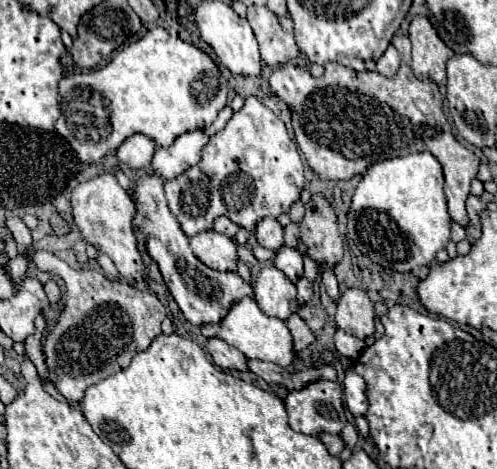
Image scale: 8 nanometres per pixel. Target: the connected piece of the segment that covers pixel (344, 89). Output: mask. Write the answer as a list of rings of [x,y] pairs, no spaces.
[[[395,36],[393,46],[401,54],[401,68],[393,78],[385,78],[379,72],[355,72],[345,68],[343,64],[331,62],[325,64],[325,74],[321,78],[311,76],[309,70],[297,68],[291,64],[281,66],[271,74],[271,88],[273,92],[285,100],[291,108],[293,116],[293,132],[297,138],[297,144],[301,152],[307,156],[309,166],[315,170],[315,174],[323,180],[349,180],[355,174],[367,172],[369,166],[375,162],[387,160],[387,158],[397,158],[397,156],[407,156],[411,152],[419,150],[429,150],[443,166],[445,174],[445,194],[447,194],[447,206],[453,222],[461,224],[467,228],[469,216],[465,212],[465,200],[469,196],[469,184],[477,176],[480,160],[474,156],[470,148],[465,148],[459,144],[451,132],[451,126],[443,114],[441,106],[441,94],[435,82],[427,80],[421,82],[415,78],[411,72],[411,42],[405,36]]]

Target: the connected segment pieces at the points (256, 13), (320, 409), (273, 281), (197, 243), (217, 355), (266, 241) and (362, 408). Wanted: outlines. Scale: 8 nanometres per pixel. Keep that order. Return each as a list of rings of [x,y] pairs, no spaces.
[[[249,6],[247,22],[251,24],[251,28],[257,36],[261,58],[267,60],[265,62],[267,66],[273,68],[279,64],[277,60],[297,58],[299,48],[295,44],[291,18],[287,18],[287,22],[285,22],[265,6]]]
[[[317,380],[313,384],[305,386],[303,390],[289,392],[289,402],[285,402],[285,406],[287,406],[287,414],[289,414],[289,426],[301,434],[311,434],[311,436],[319,436],[321,432],[341,434],[343,426],[347,424],[345,408],[341,402],[341,386],[337,382]]]
[[[267,266],[259,272],[255,280],[255,302],[267,314],[281,320],[287,320],[293,312],[297,312],[295,302],[295,284],[283,276],[275,266]]]
[[[207,230],[207,232],[199,232],[189,242],[193,254],[205,266],[221,272],[237,270],[237,246],[229,236],[215,230]]]
[[[209,338],[207,340],[207,350],[213,356],[215,364],[221,366],[223,370],[247,370],[247,358],[243,352],[239,352],[237,348],[229,346],[227,342],[223,342],[221,338]]]
[[[263,218],[255,226],[255,238],[263,248],[277,252],[283,246],[283,228],[275,218]]]
[[[347,372],[347,378],[343,382],[343,394],[345,404],[353,416],[365,416],[369,400],[365,396],[365,380],[361,376],[355,376],[355,372]]]

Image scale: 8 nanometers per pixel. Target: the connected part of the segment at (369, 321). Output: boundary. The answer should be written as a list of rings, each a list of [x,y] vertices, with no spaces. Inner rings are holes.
[[[349,288],[345,294],[341,294],[337,302],[335,322],[341,330],[361,340],[371,336],[375,332],[375,312],[367,292],[361,288]]]

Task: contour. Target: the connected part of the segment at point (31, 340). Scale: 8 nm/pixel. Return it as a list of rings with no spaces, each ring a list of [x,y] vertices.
[[[39,314],[35,318],[35,332],[25,340],[25,354],[27,358],[35,364],[37,372],[43,376],[43,378],[49,378],[47,376],[47,366],[45,366],[45,356],[41,352],[41,336],[43,336],[43,330],[45,330],[45,320],[43,316]]]

